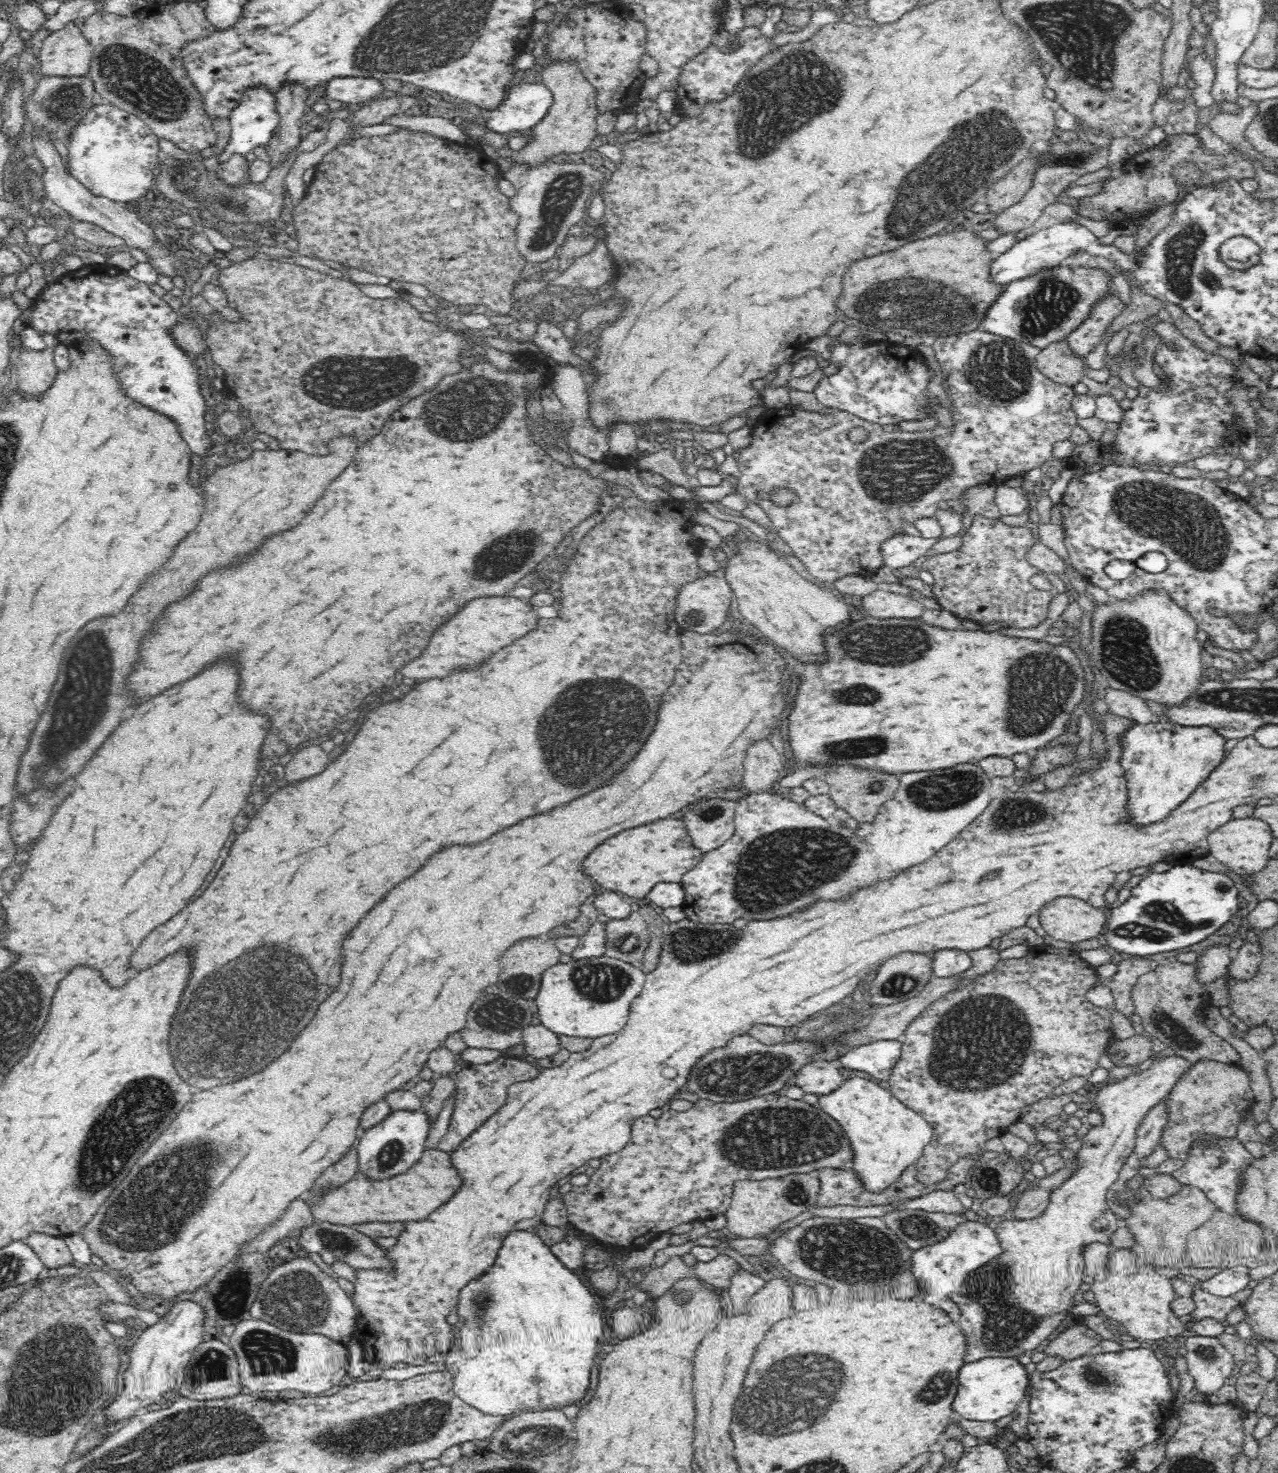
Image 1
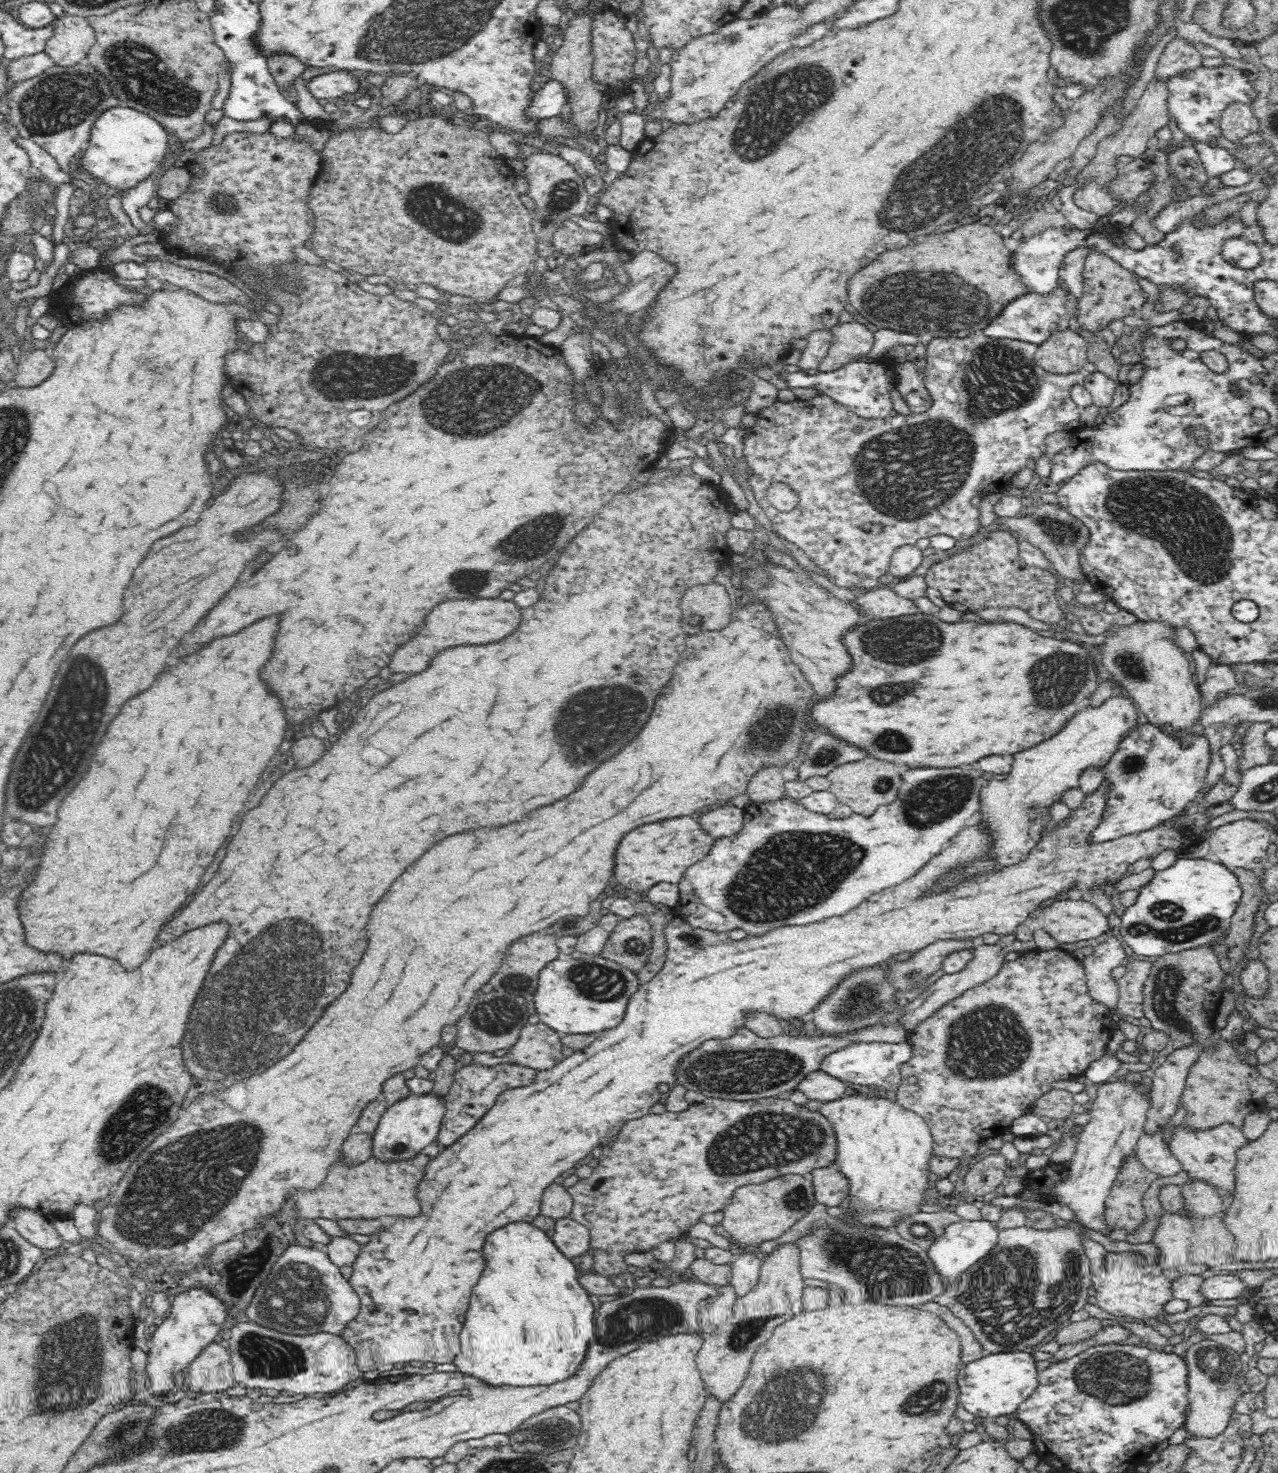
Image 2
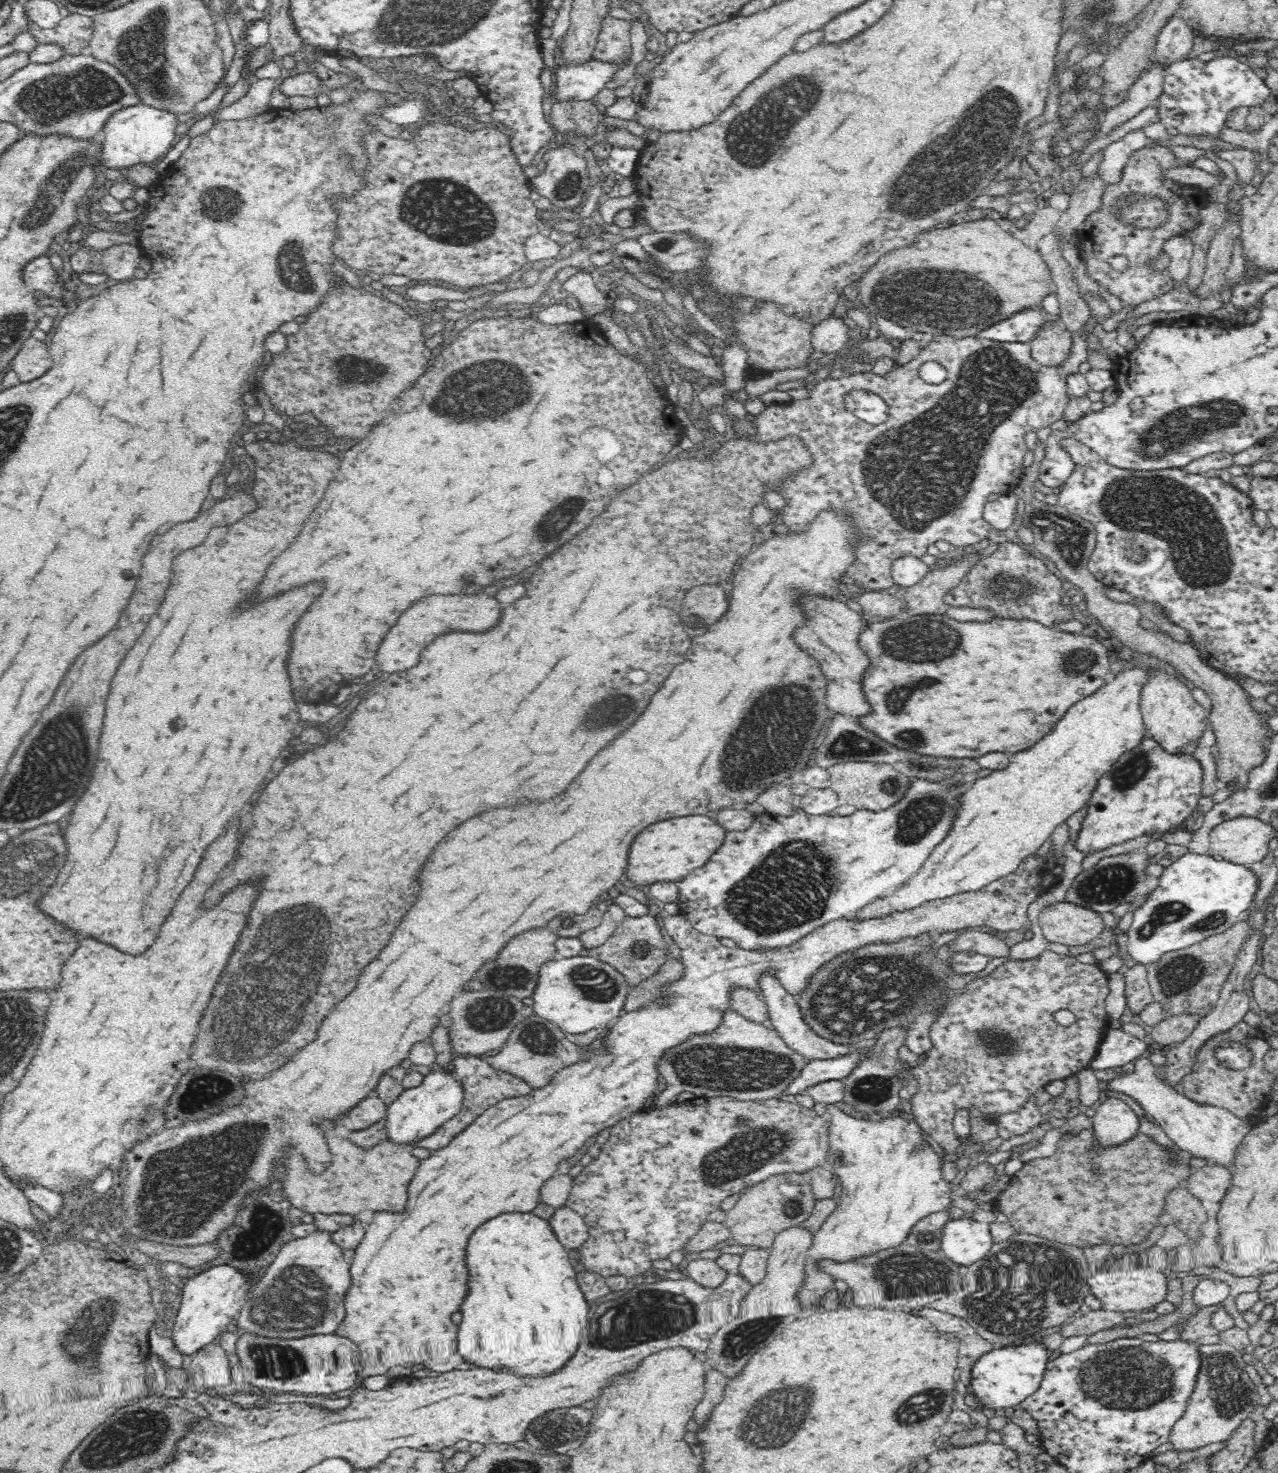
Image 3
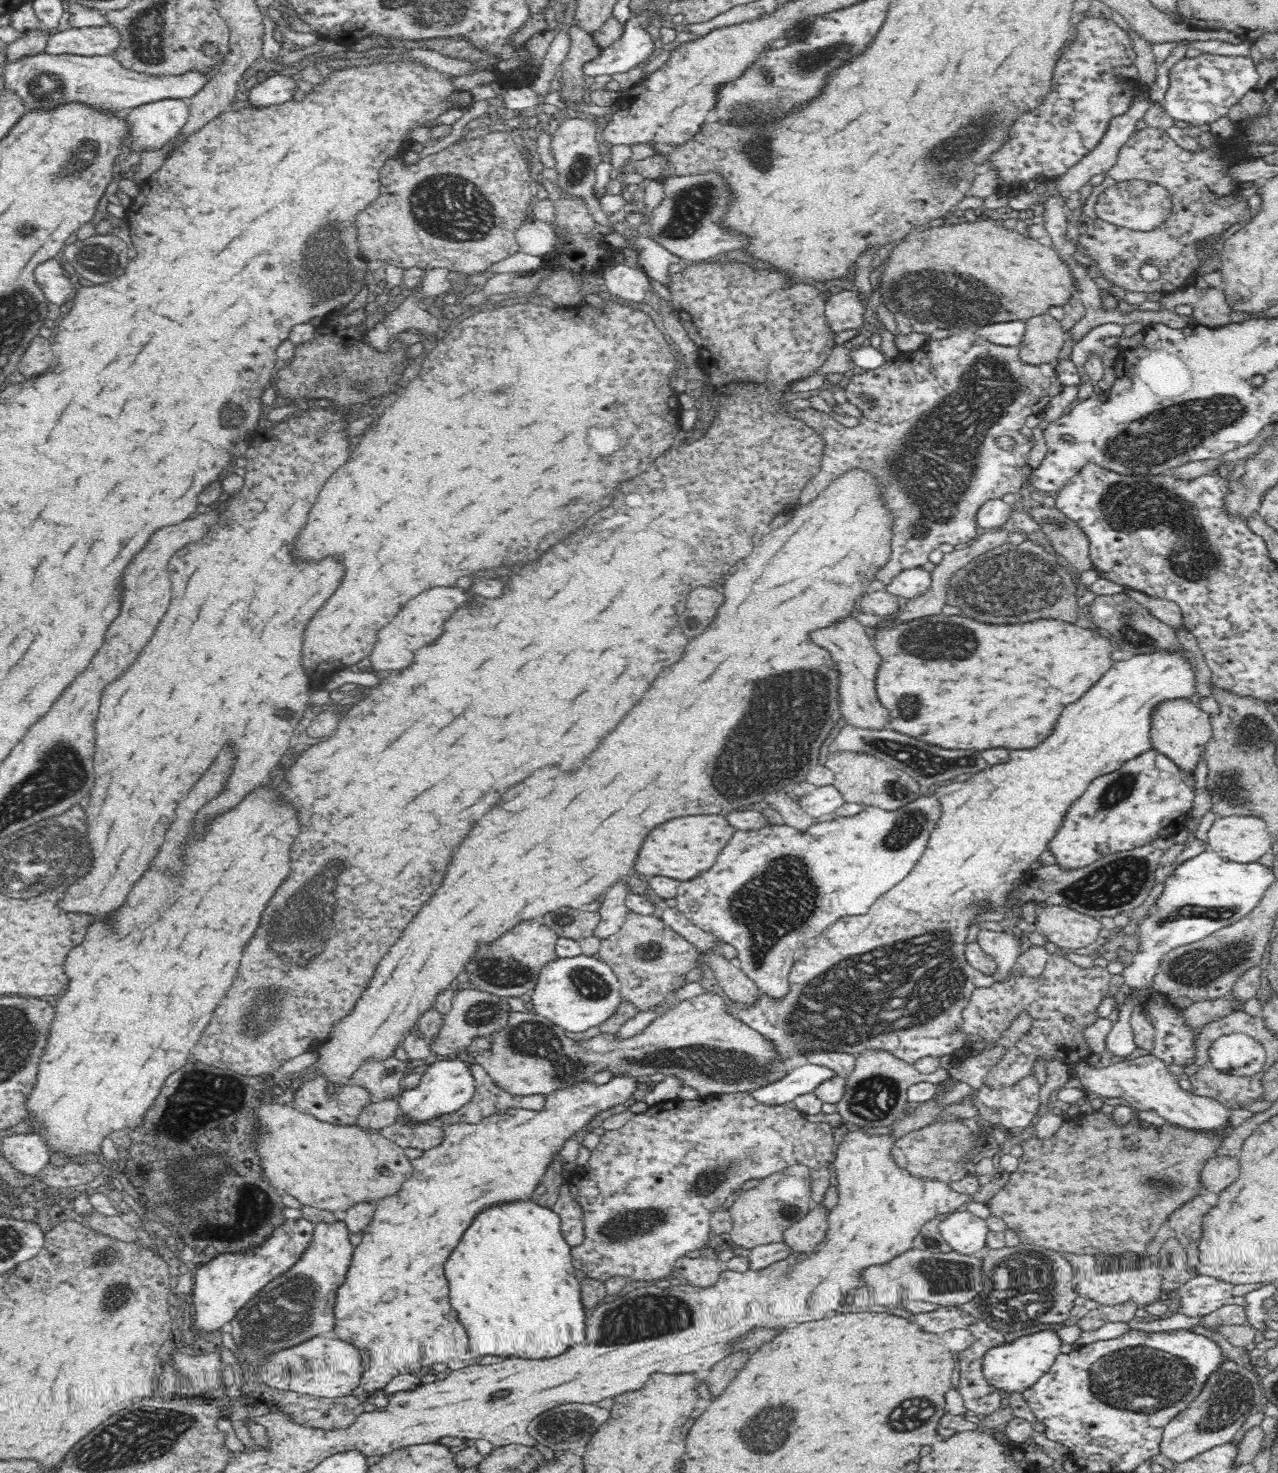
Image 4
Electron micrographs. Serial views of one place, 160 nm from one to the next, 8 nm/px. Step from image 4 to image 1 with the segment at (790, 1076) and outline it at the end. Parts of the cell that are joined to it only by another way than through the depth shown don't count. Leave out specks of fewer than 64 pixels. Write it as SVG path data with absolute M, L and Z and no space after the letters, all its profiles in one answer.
M878 1040L862 1046L847 1048L834 1061L840 1070L864 1072L874 1080L889 1080L889 1075L900 1060L900 1040Z

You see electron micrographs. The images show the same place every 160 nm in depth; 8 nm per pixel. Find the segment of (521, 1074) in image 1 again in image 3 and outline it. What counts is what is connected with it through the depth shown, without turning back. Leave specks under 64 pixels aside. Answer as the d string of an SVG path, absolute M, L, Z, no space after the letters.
M467 1055L467 1056L455 1056L451 1060L449 1066L458 1079L465 1085L465 1100L463 1106L456 1114L442 1123L433 1133L432 1136L424 1136L418 1141L414 1141L413 1145L404 1145L408 1149L413 1150L415 1148L427 1148L428 1150L436 1151L440 1148L446 1147L450 1141L452 1141L459 1132L462 1132L467 1126L470 1126L481 1114L484 1114L485 1110L488 1110L490 1106L498 1104L506 1098L518 1098L518 1096L528 1096L532 1094L532 1089L528 1084L524 1083L522 1080L515 1078L507 1072L502 1072L494 1070L486 1061L484 1061L479 1056Z

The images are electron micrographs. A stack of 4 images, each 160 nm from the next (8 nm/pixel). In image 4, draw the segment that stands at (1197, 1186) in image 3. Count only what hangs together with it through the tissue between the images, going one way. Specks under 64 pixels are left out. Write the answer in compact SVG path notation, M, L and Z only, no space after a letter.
M1218 1156L1211 1159L1202 1170L1201 1180L1205 1190L1222 1192L1230 1182L1240 1176L1240 1160L1236 1156Z

